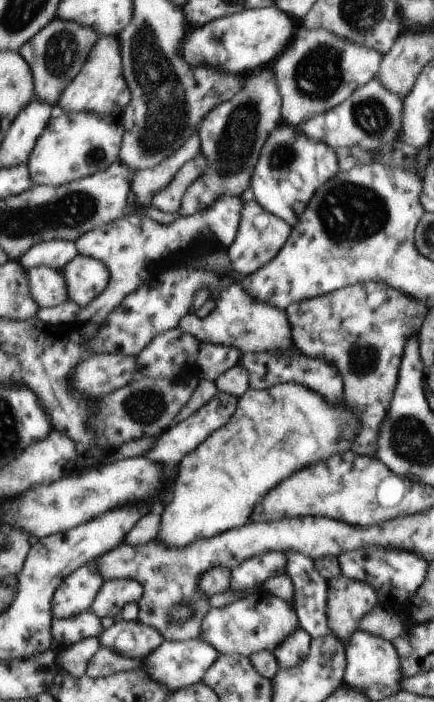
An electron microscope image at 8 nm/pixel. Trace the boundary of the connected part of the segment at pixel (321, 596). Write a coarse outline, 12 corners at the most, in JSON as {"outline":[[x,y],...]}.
{"outline":[[288,551],[292,605],[313,639],[337,637],[329,580],[311,557]]}

